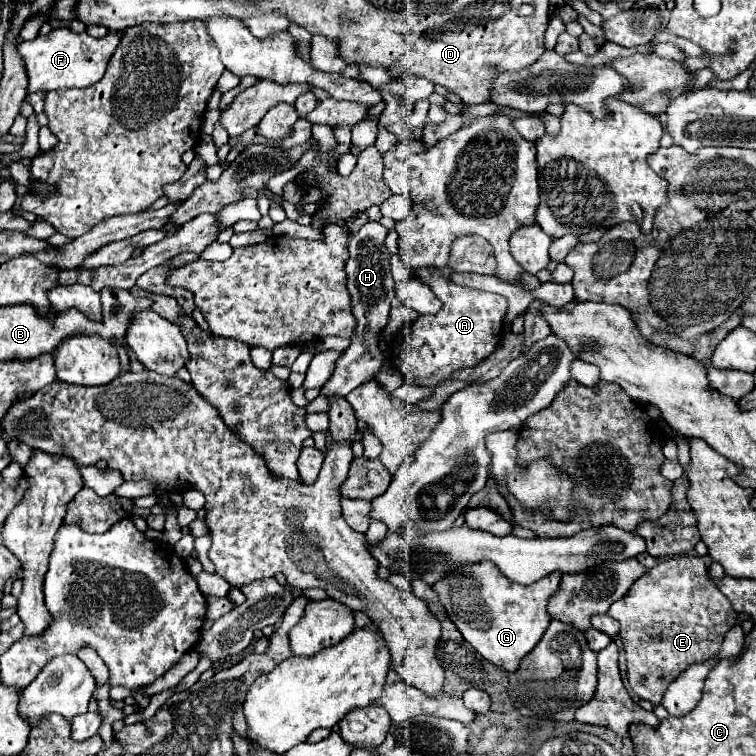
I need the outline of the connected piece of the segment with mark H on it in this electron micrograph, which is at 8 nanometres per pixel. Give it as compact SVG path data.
M365 223L355 235L349 239L349 261L347 261L347 289L351 295L353 303L353 315L357 319L357 327L351 337L351 347L341 355L341 359L335 365L333 377L325 383L321 389L321 395L307 405L307 413L327 413L329 403L327 395L339 395L345 397L351 393L355 387L361 383L367 383L369 379L375 379L379 373L385 355L379 351L379 333L381 329L389 323L389 309L391 301L395 297L395 287L393 287L393 277L391 277L391 267L389 267L389 251L383 245L383 239L387 235L387 229L381 223Z

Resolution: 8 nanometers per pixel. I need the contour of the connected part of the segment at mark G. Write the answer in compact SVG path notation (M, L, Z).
M489 561L461 565L457 571L449 573L455 575L447 575L433 583L433 591L439 595L447 617L483 659L509 673L517 671L519 661L539 643L551 623L547 601L557 593L561 575L553 573L533 585L519 585L501 575L497 565Z

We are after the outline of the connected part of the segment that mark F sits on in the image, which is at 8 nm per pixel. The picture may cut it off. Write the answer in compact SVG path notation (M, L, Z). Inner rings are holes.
M67 27L53 29L49 35L39 35L35 41L23 41L17 45L29 75L29 93L53 91L67 87L95 85L103 75L109 59L113 57L123 31L109 31L105 37L95 39L87 33L73 33ZM57 85L57 87L53 87Z

